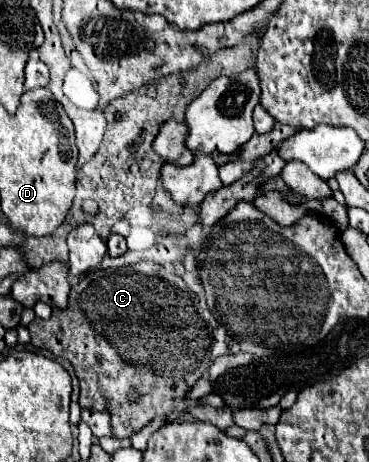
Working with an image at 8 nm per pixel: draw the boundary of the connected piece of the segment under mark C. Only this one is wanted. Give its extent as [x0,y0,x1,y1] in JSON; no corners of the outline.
[27,262,217,438]

